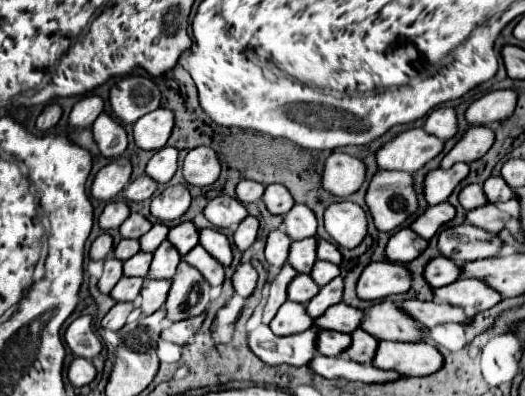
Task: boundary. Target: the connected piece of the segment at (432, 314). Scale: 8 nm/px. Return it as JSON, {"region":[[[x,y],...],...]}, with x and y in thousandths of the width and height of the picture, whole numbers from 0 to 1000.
{"region":[[[770,760],[766,770],[777,775],[777,790],[785,790],[815,831],[842,816],[876,816],[876,821],[899,816],[899,795],[888,795],[888,785],[869,770],[830,760]]]}

